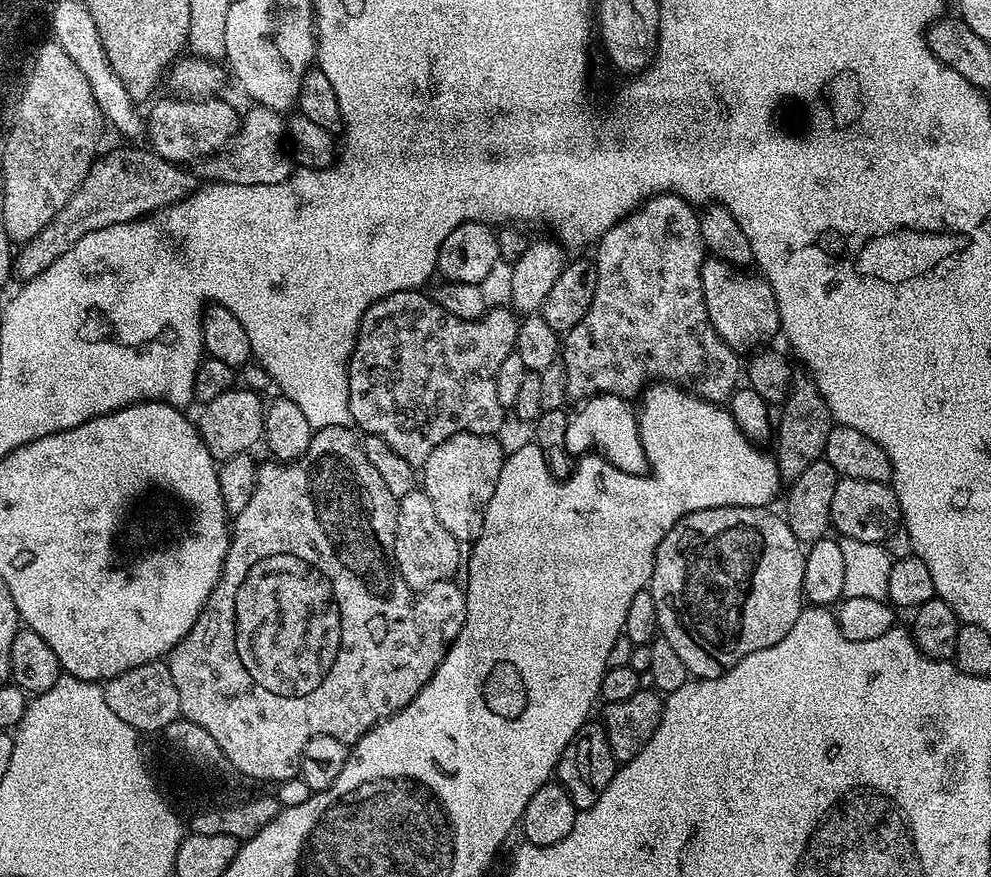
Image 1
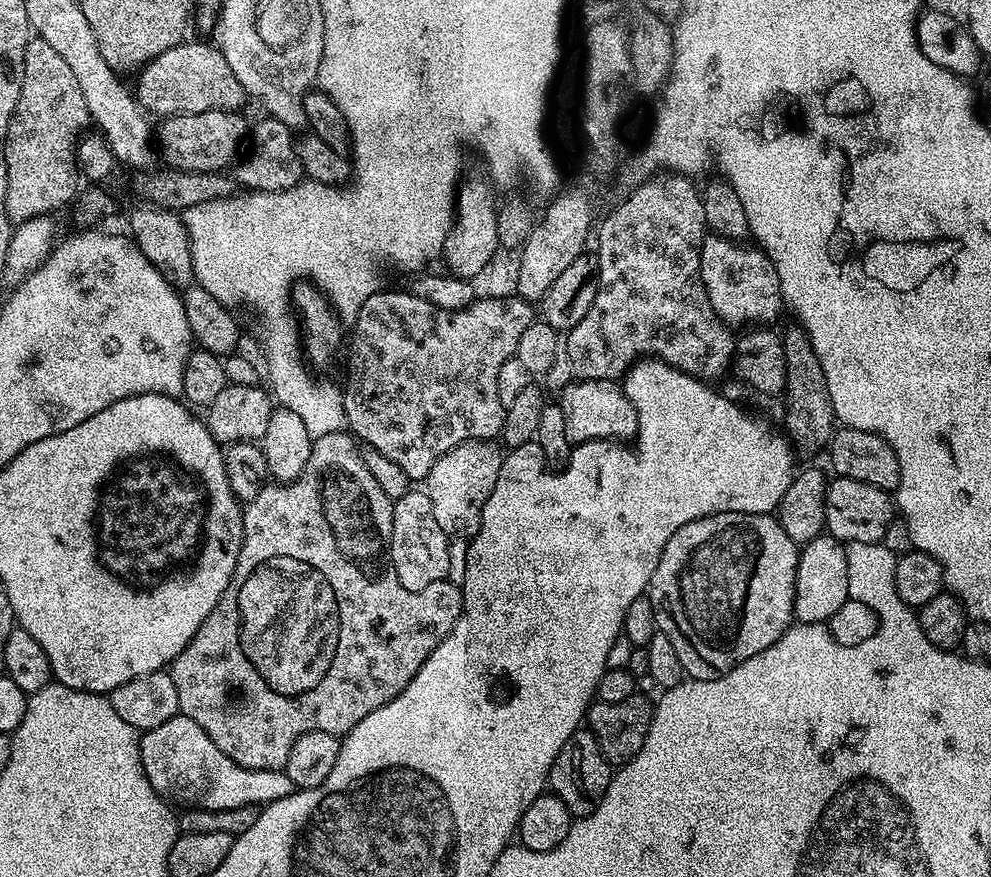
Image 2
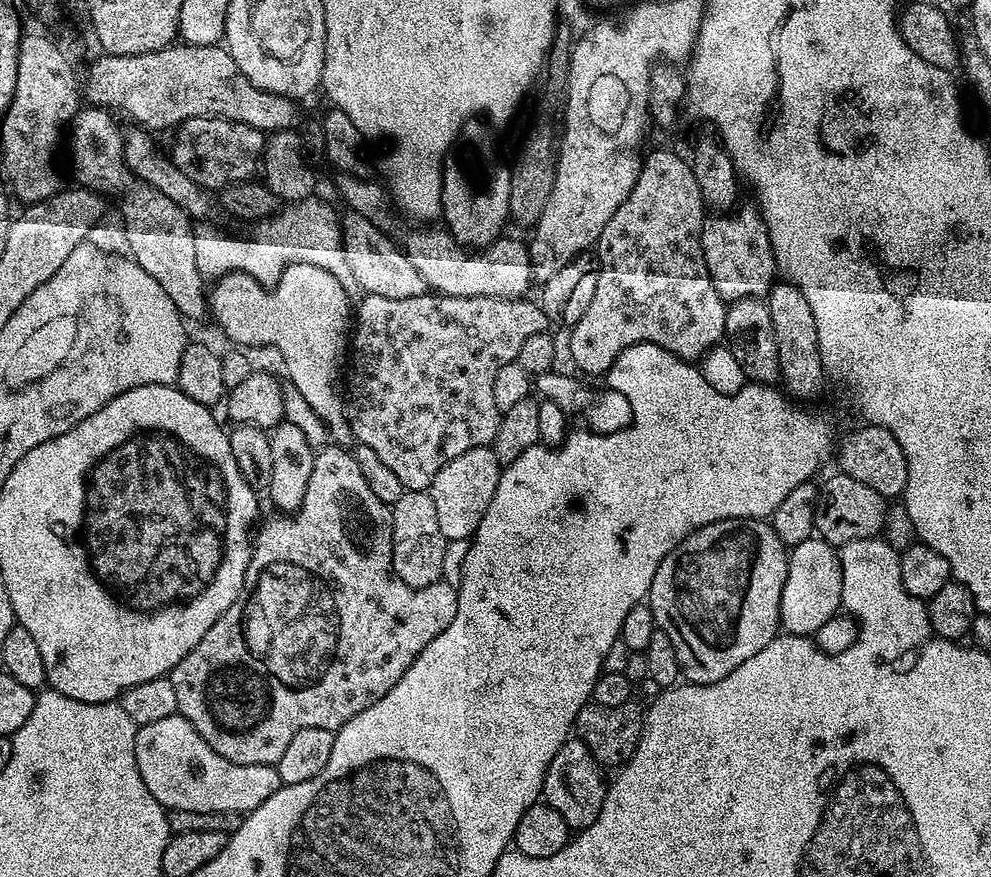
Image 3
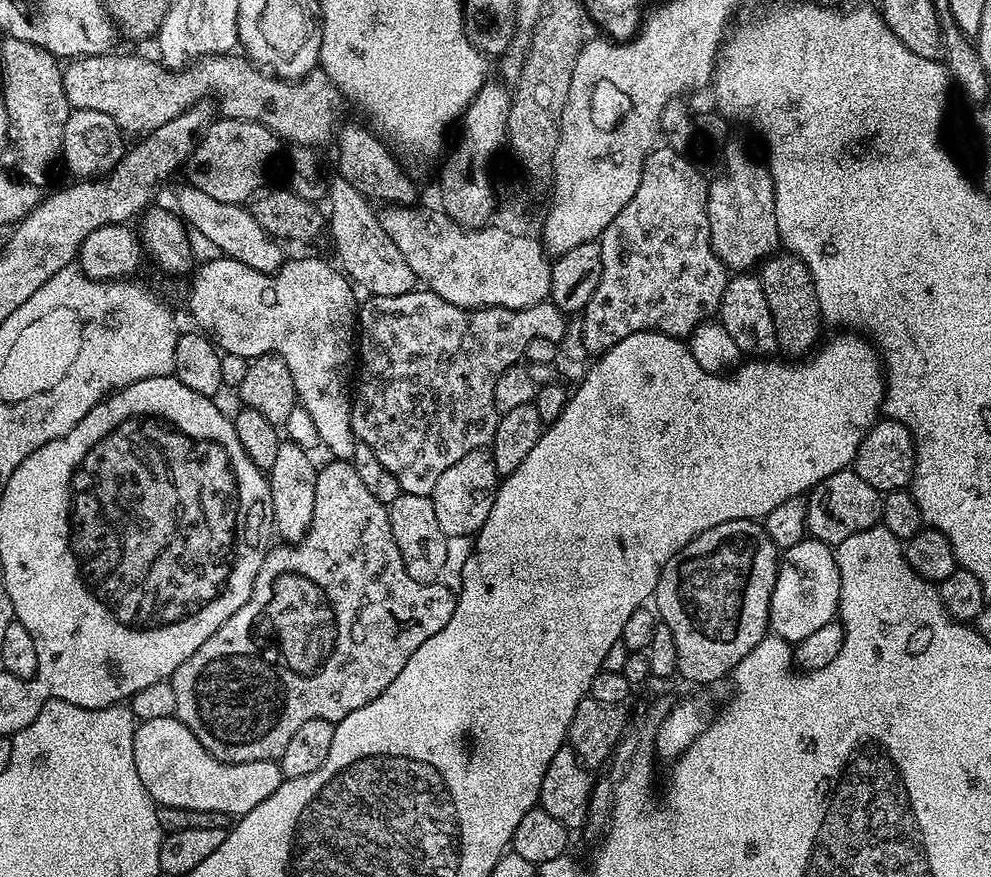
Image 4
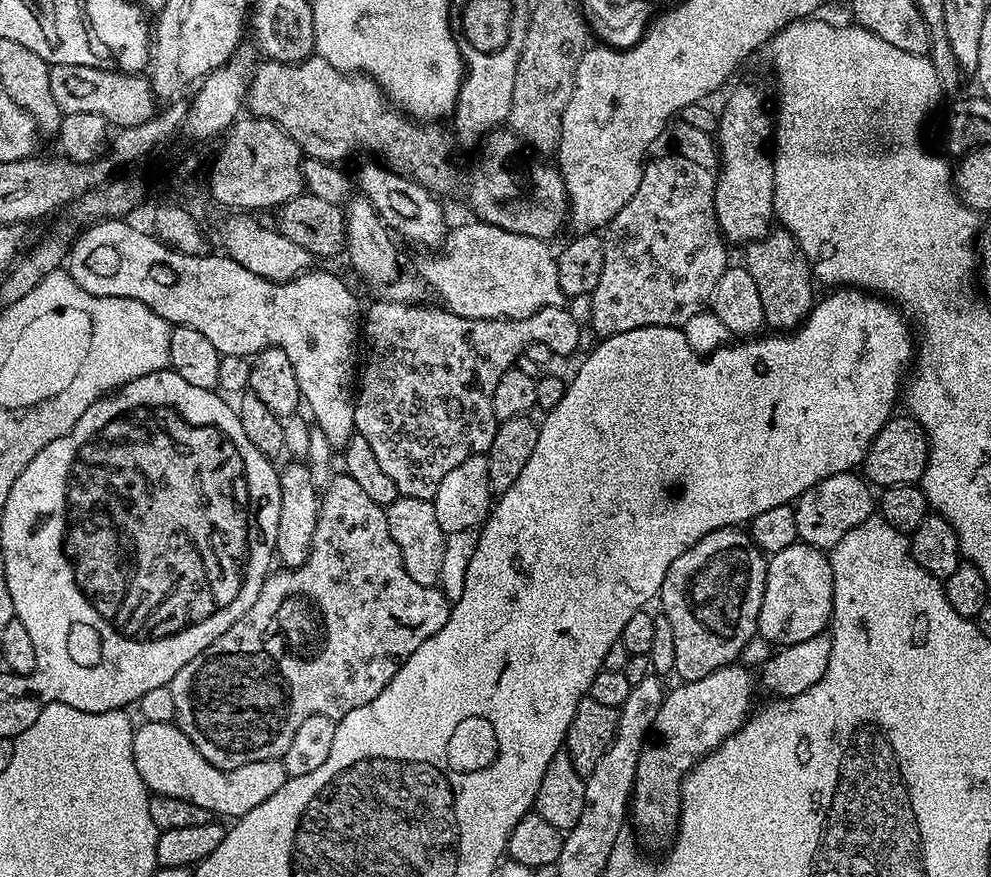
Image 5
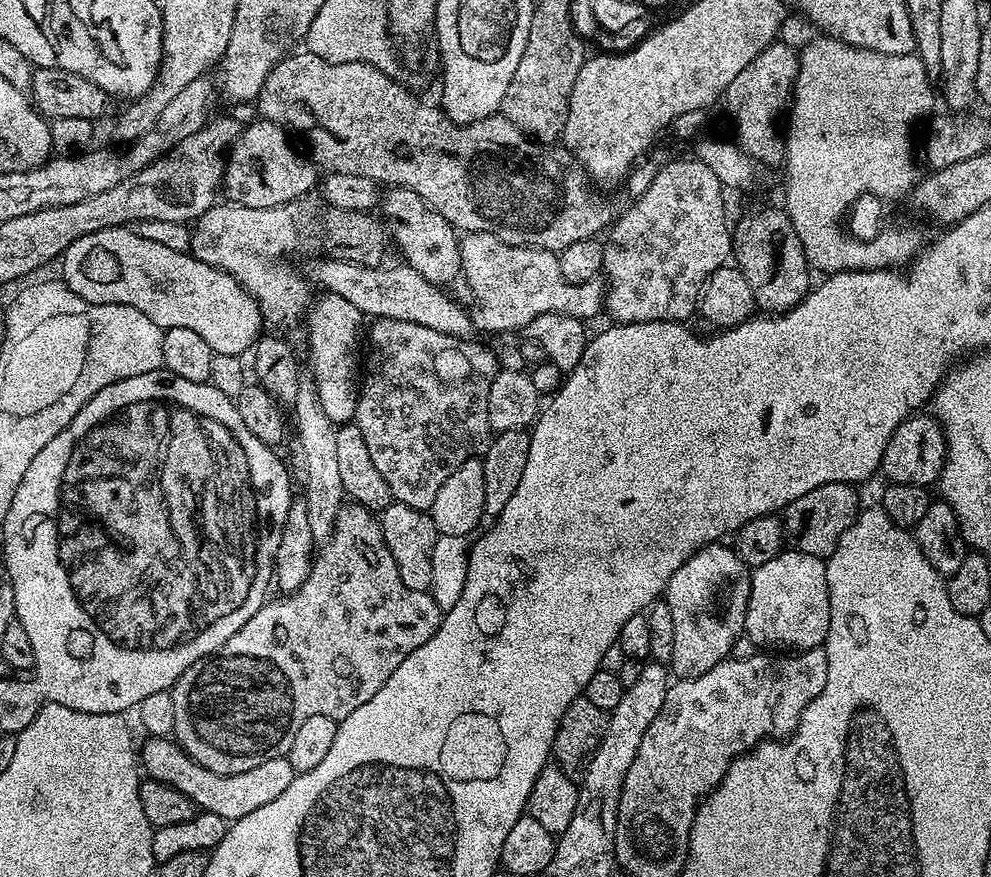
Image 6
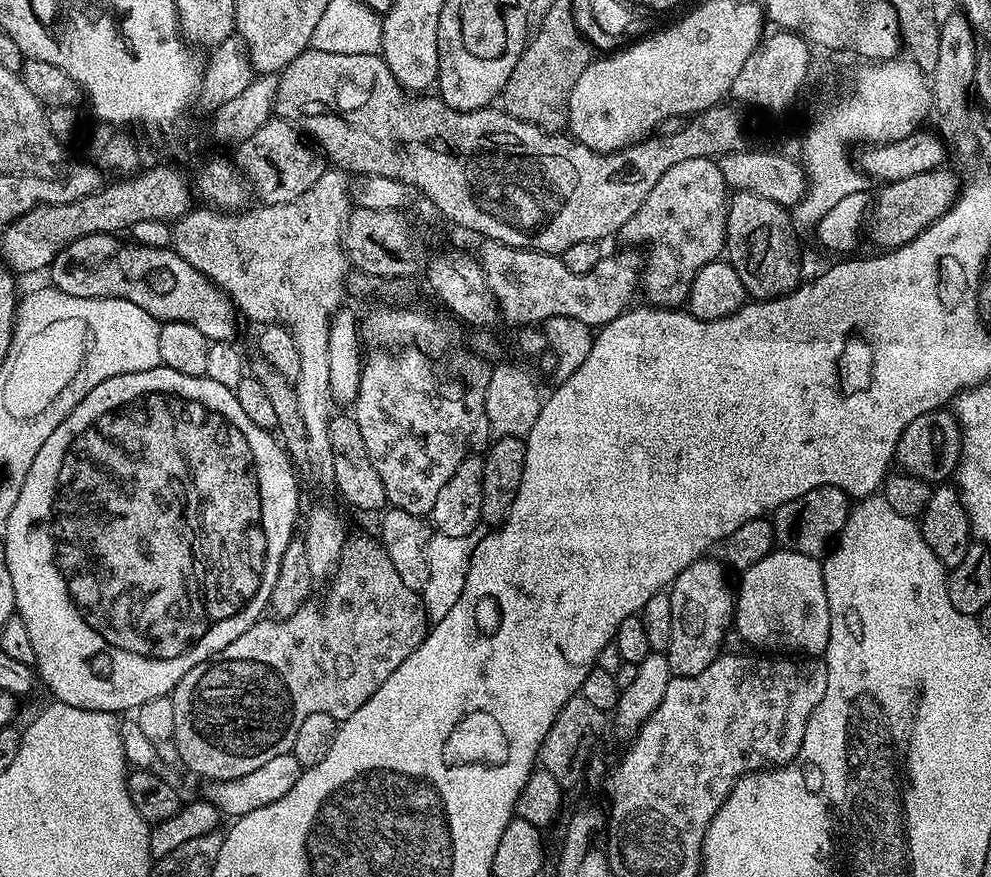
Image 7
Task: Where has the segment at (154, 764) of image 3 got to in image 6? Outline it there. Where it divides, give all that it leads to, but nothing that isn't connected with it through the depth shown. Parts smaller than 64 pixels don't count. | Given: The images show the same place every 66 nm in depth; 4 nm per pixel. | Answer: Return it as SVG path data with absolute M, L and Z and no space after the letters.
M153 736L145 739L143 748L139 749L138 760L143 771L159 784L169 784L171 788L182 790L186 798L196 803L197 809L218 814L229 822L240 820L261 806L274 802L278 794L286 791L286 786L294 782L297 772L290 766L287 756L266 758L266 762L258 762L251 770L242 770L242 774L214 774L214 770L206 770L185 754L184 749L175 739L166 736Z

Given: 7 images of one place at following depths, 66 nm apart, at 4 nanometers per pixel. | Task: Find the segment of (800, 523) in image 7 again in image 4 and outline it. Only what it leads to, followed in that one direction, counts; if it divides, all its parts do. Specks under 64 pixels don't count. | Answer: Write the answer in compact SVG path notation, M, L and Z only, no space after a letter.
M851 467L843 468L840 472L830 474L830 478L818 482L807 493L806 499L807 535L813 540L821 540L824 544L841 544L846 542L846 538L850 538L850 534L858 534L880 524L882 493L874 490L870 482L858 478L858 474Z

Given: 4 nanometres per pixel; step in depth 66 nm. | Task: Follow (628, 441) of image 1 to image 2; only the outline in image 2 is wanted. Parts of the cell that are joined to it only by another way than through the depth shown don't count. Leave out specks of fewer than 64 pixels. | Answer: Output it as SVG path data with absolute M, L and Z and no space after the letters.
M580 380L564 392L558 405L565 414L565 436L570 445L585 444L587 440L614 440L628 442L638 430L638 414L625 394L623 387L614 380Z

